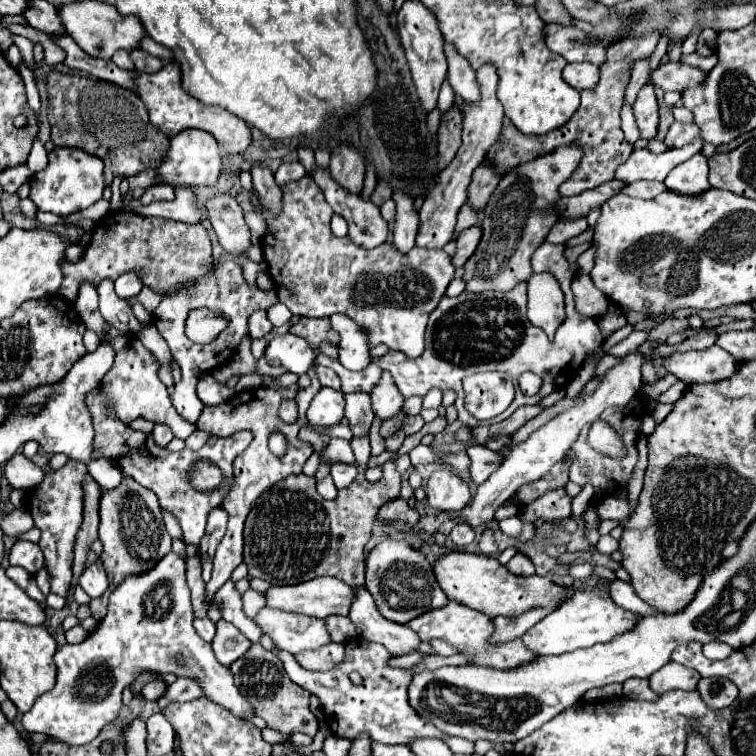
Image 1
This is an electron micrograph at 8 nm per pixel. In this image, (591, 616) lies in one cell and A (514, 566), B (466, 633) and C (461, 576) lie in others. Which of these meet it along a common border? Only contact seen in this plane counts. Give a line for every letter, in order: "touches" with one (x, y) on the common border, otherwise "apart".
A: apart
B: touches (528, 647)
C: touches (565, 599)

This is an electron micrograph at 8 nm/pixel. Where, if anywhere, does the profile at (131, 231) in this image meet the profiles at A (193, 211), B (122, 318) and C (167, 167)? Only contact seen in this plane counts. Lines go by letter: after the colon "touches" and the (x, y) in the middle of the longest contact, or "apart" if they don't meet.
A: touches (163, 217)
B: touches (104, 279)
C: apart

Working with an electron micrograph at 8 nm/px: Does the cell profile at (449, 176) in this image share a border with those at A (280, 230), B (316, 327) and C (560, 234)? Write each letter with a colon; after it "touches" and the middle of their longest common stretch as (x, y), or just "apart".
A: touches (428, 248)
B: apart
C: apart

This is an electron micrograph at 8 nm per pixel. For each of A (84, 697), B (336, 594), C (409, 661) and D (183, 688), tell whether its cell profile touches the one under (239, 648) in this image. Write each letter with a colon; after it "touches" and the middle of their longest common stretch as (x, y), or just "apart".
A: touches (216, 657)
B: apart
C: apart
D: apart

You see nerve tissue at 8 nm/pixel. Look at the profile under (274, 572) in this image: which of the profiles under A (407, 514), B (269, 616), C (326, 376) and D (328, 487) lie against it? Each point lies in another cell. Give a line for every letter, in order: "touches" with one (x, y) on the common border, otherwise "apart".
A: touches (385, 503)
B: apart
C: apart
D: touches (324, 496)

